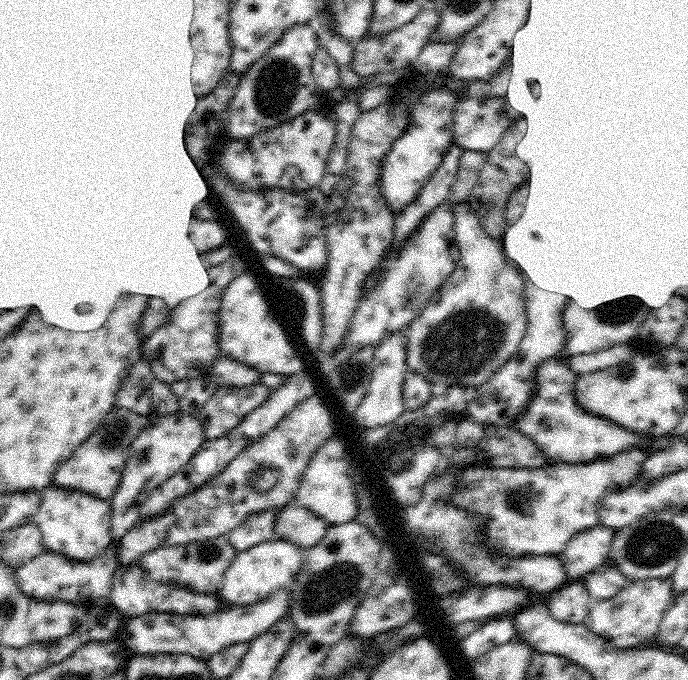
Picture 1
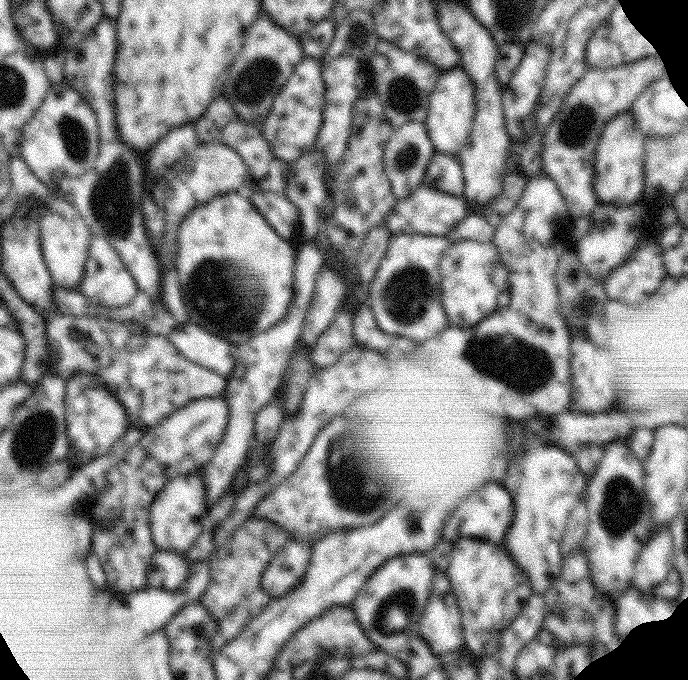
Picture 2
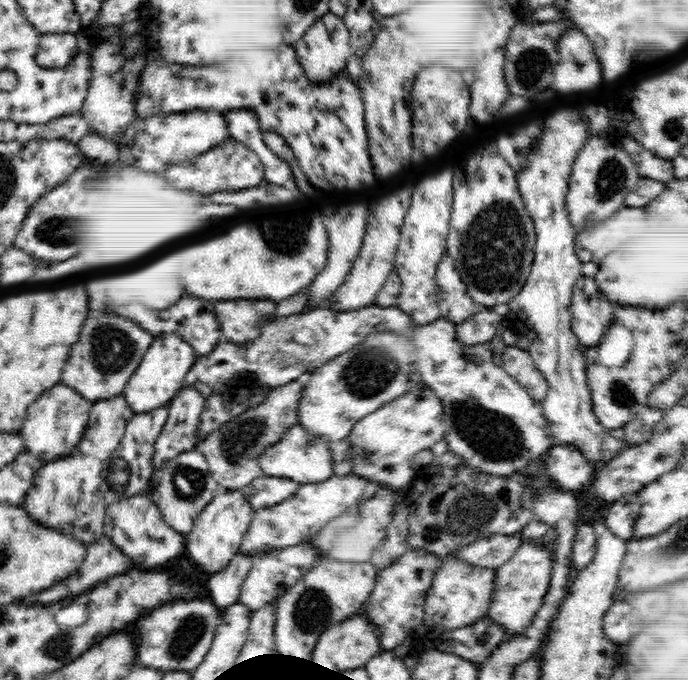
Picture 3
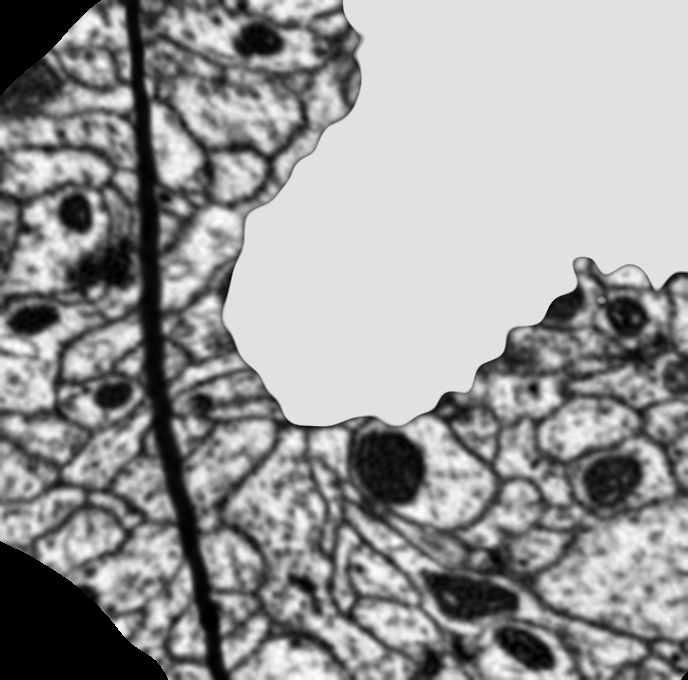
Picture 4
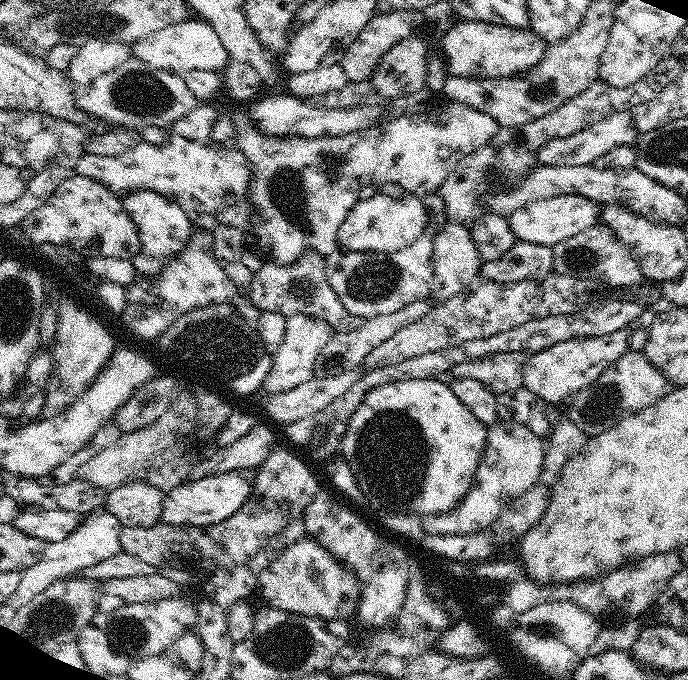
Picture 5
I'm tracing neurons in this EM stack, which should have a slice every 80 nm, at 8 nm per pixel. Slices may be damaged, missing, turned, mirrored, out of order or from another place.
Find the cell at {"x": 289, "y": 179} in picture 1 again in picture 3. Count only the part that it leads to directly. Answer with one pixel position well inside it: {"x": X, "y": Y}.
{"x": 329, "y": 43}

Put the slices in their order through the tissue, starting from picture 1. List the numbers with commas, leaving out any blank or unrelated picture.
1, 5, 2, 4, 3

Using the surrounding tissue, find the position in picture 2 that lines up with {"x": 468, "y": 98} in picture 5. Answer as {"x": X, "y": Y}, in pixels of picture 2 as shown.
{"x": 570, "y": 197}

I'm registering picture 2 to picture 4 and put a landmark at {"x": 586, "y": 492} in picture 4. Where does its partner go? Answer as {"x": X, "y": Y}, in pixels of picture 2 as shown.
{"x": 239, "y": 107}

